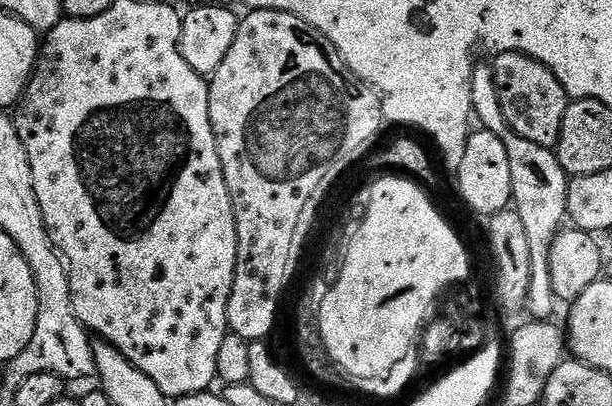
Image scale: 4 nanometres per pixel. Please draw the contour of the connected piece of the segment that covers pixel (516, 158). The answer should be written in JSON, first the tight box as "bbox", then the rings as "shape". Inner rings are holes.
{"bbox":[471,65,570,252],"shape":[[[478,65],[474,69],[471,100],[473,101],[472,113],[481,121],[478,123],[495,136],[499,136],[499,140],[503,140],[509,153],[511,188],[513,189],[512,205],[523,224],[523,232],[530,251],[547,252],[553,243],[554,236],[562,229],[567,218],[567,192],[570,179],[563,172],[557,155],[552,149],[536,146],[534,142],[518,137],[516,132],[509,127],[509,123],[503,116],[503,108],[499,104],[499,92],[493,79],[492,69],[488,65]]]}

